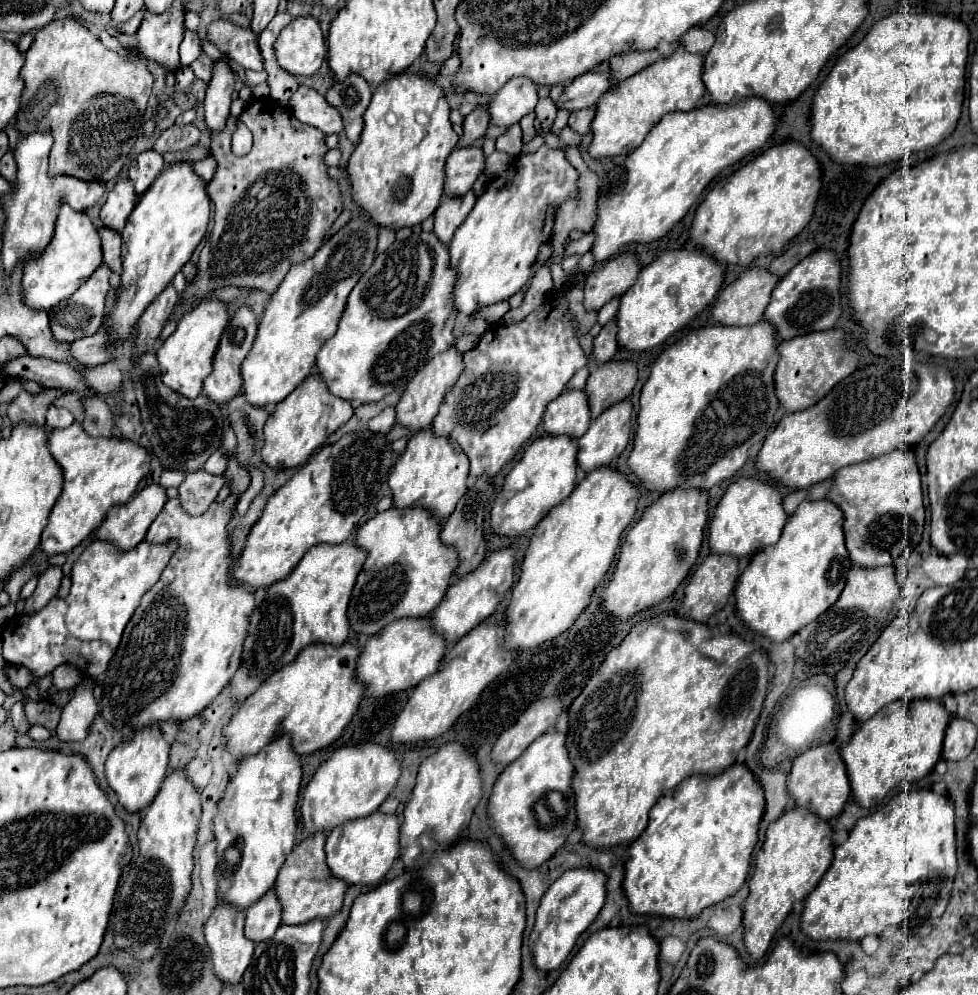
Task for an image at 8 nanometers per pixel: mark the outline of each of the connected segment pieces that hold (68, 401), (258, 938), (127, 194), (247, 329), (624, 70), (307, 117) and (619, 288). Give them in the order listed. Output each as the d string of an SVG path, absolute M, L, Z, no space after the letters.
M68 393L68 395L62 395L58 399L54 399L54 407L66 407L78 423L82 423L84 419L84 409L82 409L82 401L80 401L80 395L76 393Z
M270 889L258 903L254 903L248 911L246 911L246 937L254 943L262 943L266 939L270 939L282 917L282 905L276 897L276 891Z
M130 179L118 181L116 187L108 193L108 199L100 211L100 219L104 227L110 227L114 231L122 231L134 205L138 201L138 195L134 191L134 185Z
M244 305L240 307L232 317L230 317L230 323L226 325L224 329L224 335L220 339L220 345L214 353L214 363L212 363L212 373L204 379L204 391L208 393L208 397L218 403L218 405L224 405L228 403L232 397L236 397L242 389L242 377L240 377L240 365L242 361L246 359L248 351L252 349L252 343L254 343L254 337L256 337L256 331L258 331L258 319L254 315L254 311Z
M658 49L652 51L630 51L626 55L616 55L610 59L610 77L614 83L632 77L634 73L642 71L644 67L658 61Z
M300 85L290 97L290 113L306 125L320 129L322 133L340 133L344 129L340 113L326 103L326 99L312 87Z
M622 253L604 265L596 267L584 287L584 307L588 311L602 309L610 299L622 295L634 285L634 279L640 273L640 265L630 253Z

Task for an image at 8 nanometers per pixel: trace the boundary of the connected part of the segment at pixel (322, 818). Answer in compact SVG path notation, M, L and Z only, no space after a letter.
M376 743L348 745L324 761L304 789L300 803L300 819L306 837L322 831L328 833L350 819L368 817L378 811L400 777L400 759L386 747Z

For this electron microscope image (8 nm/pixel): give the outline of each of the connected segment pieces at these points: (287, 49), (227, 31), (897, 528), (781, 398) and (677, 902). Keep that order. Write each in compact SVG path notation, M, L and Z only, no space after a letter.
M314 17L292 19L280 31L274 53L278 67L290 75L316 75L326 57L326 43L318 21Z
M216 19L208 25L206 39L214 43L230 61L236 61L242 69L262 71L262 53L258 47L258 35L252 29L240 27L232 21Z
M896 449L886 455L880 455L872 461L866 463L856 463L850 467L842 467L838 475L834 475L834 483L826 495L832 503L836 503L842 513L844 513L844 537L846 537L846 547L850 553L850 561L858 567L882 567L882 565L892 565L908 547L910 541L916 539L916 543L922 537L922 527L924 527L924 505L922 505L922 483L920 483L920 473L916 467L916 459L912 453Z
M840 329L798 335L794 339L782 341L776 347L780 359L774 369L774 391L778 403L786 413L804 411L820 401L836 383L856 371L858 355L848 347L846 335Z
M732 765L728 767L724 773L716 775L716 777L704 777L704 775L692 775L688 779L684 779L676 789L672 789L672 793L666 793L664 797L658 799L658 803L652 807L650 811L650 823L646 827L646 831L630 845L628 853L630 853L630 859L626 861L626 869L624 869L624 893L626 893L626 899L630 903L630 911L632 913L650 913L650 915L662 915L662 917L672 917L672 919L694 919L702 913L702 909L706 907L712 907L728 897L732 897L740 887L742 883L746 881L748 877L748 869L750 869L750 855L752 855L752 849L758 841L758 823L760 823L760 817L762 817L762 811L764 811L764 791L760 787L760 783L754 779L754 775L744 767L744 765Z

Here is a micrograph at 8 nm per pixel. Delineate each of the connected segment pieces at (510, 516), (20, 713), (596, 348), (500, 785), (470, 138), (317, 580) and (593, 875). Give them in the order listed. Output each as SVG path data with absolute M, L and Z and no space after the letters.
M566 435L540 437L526 447L520 463L504 479L502 493L496 495L490 509L490 525L494 535L520 537L536 527L556 505L560 505L576 487L576 443Z
M22 701L10 709L10 719L12 719L16 731L26 733L26 731L30 729L30 727L28 727L28 719L26 719L26 715L24 715L24 705L22 705Z
M610 321L602 327L602 331L594 337L594 343L592 343L592 359L596 363L606 363L614 357L616 349L618 349L618 343L616 343L616 323Z
M548 731L534 739L534 743L498 775L488 801L488 815L496 835L526 869L548 861L576 825L574 791L570 787L574 765L568 759L564 741L566 735L558 731Z
M478 107L464 119L464 135L460 137L456 147L470 147L476 139L486 135L486 129L488 129L488 111L484 107Z
M344 541L342 545L316 545L286 579L270 585L266 601L262 601L250 617L242 651L242 665L248 669L248 675L264 681L292 663L304 647L314 643L340 647L348 639L350 625L346 609L364 561L366 551L352 541Z
M570 869L544 893L536 911L536 925L530 935L534 965L540 971L558 969L576 945L576 939L588 929L604 905L606 875L594 869Z

